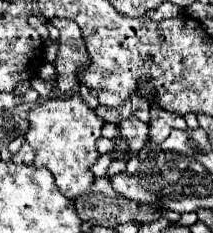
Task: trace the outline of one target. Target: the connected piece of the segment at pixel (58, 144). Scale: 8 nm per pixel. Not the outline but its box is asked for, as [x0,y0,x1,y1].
[25,97,103,199]

